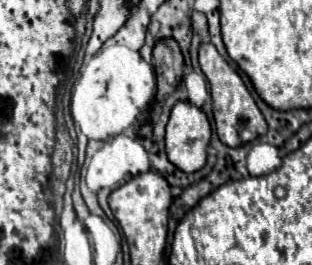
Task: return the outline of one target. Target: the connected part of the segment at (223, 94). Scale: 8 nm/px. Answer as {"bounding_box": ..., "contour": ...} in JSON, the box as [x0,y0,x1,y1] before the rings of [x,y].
{"bounding_box":[198,42,268,148],"contour":[[[204,42],[200,46],[198,54],[200,54],[200,68],[210,82],[210,94],[212,94],[212,104],[214,104],[214,120],[216,120],[216,130],[218,130],[220,142],[230,146],[230,148],[238,148],[238,146],[244,146],[244,144],[264,136],[268,130],[264,116],[258,110],[254,98],[250,96],[250,92],[244,86],[238,72],[218,54],[214,44],[210,44],[210,42]]]}

